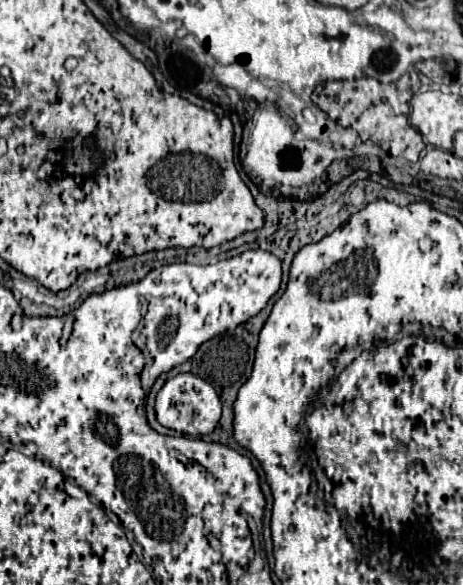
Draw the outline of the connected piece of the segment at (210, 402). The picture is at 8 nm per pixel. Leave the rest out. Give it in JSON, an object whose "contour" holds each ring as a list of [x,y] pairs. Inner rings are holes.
{"contour":[[[178,374],[166,380],[166,384],[160,388],[160,392],[156,394],[154,410],[162,426],[172,428],[182,434],[190,434],[190,436],[206,436],[218,424],[222,406],[220,406],[220,398],[216,390],[206,380],[194,374]]]}

